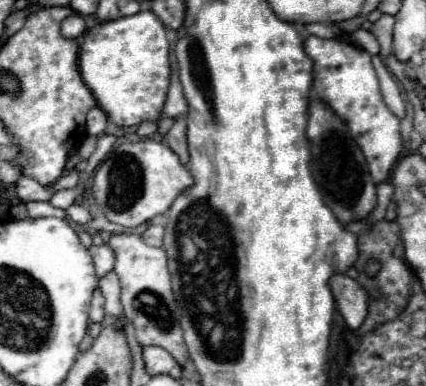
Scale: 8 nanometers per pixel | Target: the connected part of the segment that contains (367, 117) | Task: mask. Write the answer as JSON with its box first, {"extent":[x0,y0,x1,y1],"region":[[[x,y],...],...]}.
{"extent":[304,36,402,184],"region":[[[308,36],[304,42],[304,50],[314,62],[314,80],[310,96],[324,100],[348,124],[352,138],[358,142],[366,156],[372,180],[376,184],[386,182],[388,172],[402,154],[400,120],[384,104],[378,78],[370,62],[370,54],[350,42],[326,40],[318,36]]]}

